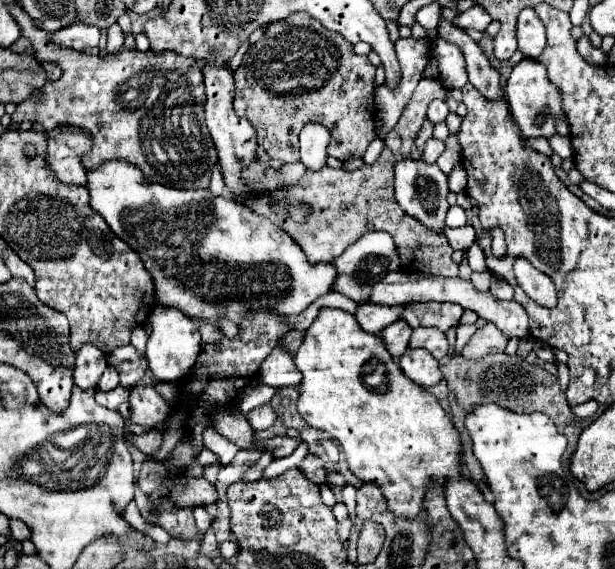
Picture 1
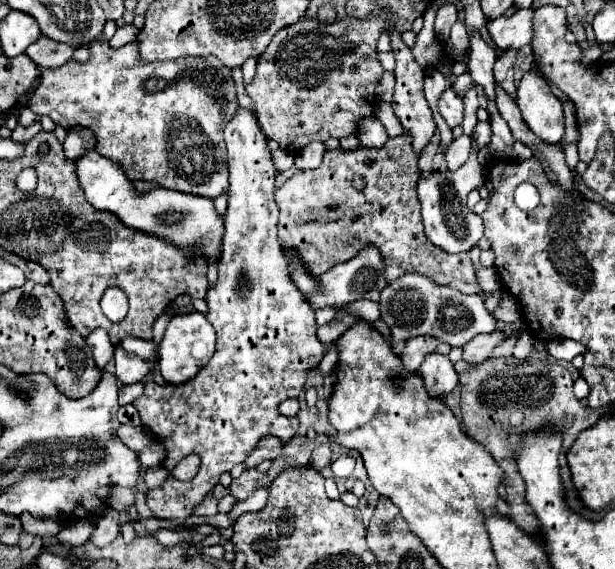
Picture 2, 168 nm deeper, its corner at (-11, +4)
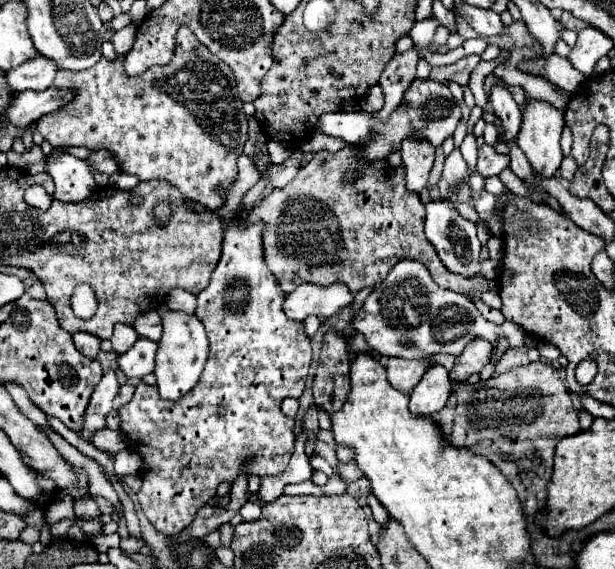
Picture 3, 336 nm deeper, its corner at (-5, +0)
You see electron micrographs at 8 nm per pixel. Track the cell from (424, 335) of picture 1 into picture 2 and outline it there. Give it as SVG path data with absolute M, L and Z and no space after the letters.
M411 337L411 341L405 341L405 347L401 351L401 359L403 359L403 365L411 371L411 373L417 373L423 357L427 353L441 353L441 355L449 355L451 351L451 345L447 343L441 343L441 341L435 341L433 337Z

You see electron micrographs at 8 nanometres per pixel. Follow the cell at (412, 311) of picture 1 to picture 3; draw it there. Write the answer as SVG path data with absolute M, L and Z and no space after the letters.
M413 259L399 261L385 281L373 289L361 311L355 315L353 327L363 333L375 353L401 359L425 359L435 353L457 357L475 337L495 343L505 335L509 339L509 347L521 347L525 342L525 332L519 325L511 321L505 321L503 325L489 323L465 295L441 289L431 279L425 265Z

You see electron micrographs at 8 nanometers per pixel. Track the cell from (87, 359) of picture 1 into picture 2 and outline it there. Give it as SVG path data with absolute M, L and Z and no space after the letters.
M95 329L91 333L91 337L87 337L87 345L91 347L95 363L99 365L99 369L105 369L105 365L113 359L113 351L115 351L115 347L109 341L107 331L105 329Z

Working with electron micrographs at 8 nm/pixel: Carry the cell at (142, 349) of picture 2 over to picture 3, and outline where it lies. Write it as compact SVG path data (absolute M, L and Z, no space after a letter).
M123 323L115 325L113 337L111 337L115 353L125 353L129 347L133 347L135 341L137 341L137 333L131 325L123 325Z

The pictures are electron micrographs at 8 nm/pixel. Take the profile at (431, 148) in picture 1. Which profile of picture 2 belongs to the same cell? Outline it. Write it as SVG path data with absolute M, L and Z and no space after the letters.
M461 135L457 139L453 139L453 143L447 147L445 151L445 161L447 161L447 169L455 171L459 169L467 157L469 157L469 151L471 151L471 139L467 135Z

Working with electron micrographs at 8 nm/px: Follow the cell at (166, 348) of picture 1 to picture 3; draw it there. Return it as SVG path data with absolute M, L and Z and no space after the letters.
M161 305L161 309L157 309L157 313L163 321L163 337L159 341L157 361L155 361L157 387L159 387L159 395L163 399L177 401L189 389L193 389L193 385L197 385L197 381L203 373L207 355L209 355L209 341L207 341L203 323L195 315L171 311L167 305Z

